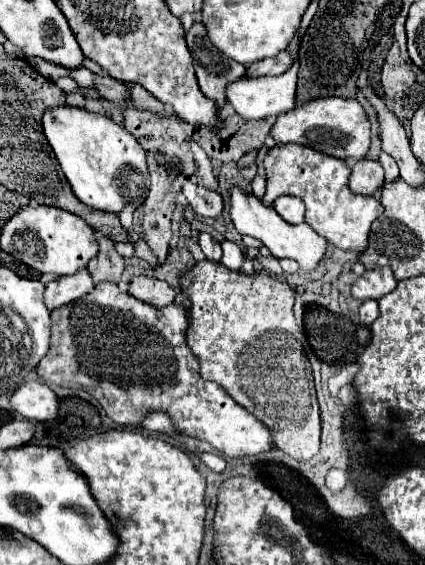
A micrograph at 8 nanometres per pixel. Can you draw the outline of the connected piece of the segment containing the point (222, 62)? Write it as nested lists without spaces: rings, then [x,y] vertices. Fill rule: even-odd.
[[[196,22],[186,32],[188,50],[194,58],[196,78],[200,84],[200,90],[206,98],[214,100],[218,108],[222,108],[226,100],[226,86],[244,74],[244,66],[238,62],[232,62],[228,56],[224,56],[218,48],[212,46],[212,42],[206,36],[204,24]]]

